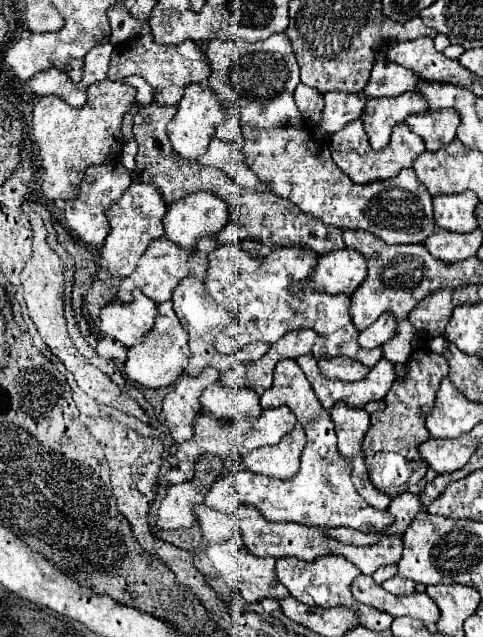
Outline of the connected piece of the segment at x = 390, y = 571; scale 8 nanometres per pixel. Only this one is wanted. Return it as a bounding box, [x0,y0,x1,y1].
[372,564,398,584]

